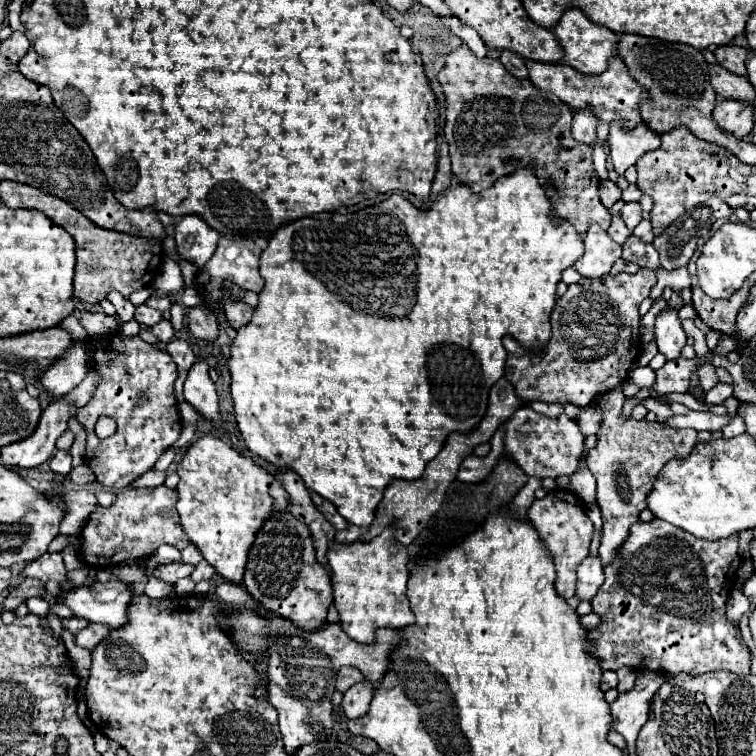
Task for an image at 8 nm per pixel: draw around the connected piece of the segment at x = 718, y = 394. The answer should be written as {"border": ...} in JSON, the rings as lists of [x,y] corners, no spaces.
{"border":[[[717,383],[713,389],[707,391],[705,399],[707,399],[707,403],[723,403],[731,395],[733,395],[733,389],[729,383]]]}

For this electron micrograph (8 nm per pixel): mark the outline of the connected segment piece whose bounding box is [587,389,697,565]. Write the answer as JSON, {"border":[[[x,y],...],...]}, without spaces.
{"border":[[[609,391],[599,397],[603,411],[603,421],[597,431],[597,445],[589,451],[587,467],[597,479],[597,505],[601,507],[603,517],[603,535],[599,547],[599,559],[603,565],[609,565],[623,547],[623,541],[629,537],[631,525],[639,521],[639,513],[647,507],[645,497],[653,487],[653,481],[661,467],[673,457],[685,457],[695,441],[695,429],[671,429],[657,421],[635,421],[625,417],[621,411],[623,391]]]}

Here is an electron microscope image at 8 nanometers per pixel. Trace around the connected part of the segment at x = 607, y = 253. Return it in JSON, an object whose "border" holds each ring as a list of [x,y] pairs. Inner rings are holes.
{"border":[[[591,225],[583,235],[585,253],[573,265],[583,277],[603,277],[609,273],[611,265],[621,257],[621,245],[615,243],[607,231],[599,229],[599,225]]]}

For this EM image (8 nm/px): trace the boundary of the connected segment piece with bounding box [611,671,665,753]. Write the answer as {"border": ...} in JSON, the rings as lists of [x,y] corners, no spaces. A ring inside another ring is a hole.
{"border":[[[639,671],[635,687],[627,693],[621,693],[611,705],[611,729],[625,737],[629,753],[635,749],[635,739],[639,729],[645,725],[649,715],[649,701],[655,691],[665,683],[663,673]]]}

